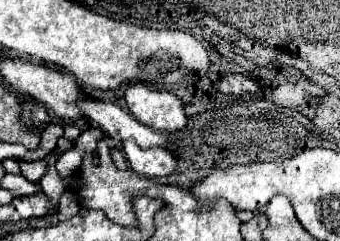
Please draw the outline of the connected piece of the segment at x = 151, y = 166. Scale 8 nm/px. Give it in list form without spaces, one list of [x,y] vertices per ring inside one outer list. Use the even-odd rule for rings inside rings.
[[[132,139],[124,141],[124,155],[130,167],[144,177],[164,177],[172,175],[176,169],[176,157],[170,151],[160,149],[140,149]]]

